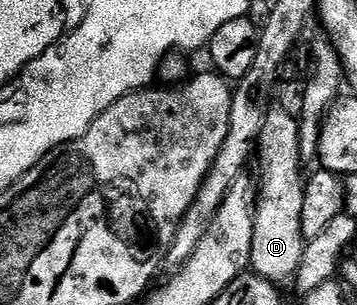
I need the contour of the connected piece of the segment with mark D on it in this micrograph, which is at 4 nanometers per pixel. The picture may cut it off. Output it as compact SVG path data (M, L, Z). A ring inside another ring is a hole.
M272 108L268 111L258 141L260 174L256 187L254 244L250 252L251 273L277 284L291 283L302 264L306 245L302 236L302 196L306 181L300 161L300 124L295 113Z

